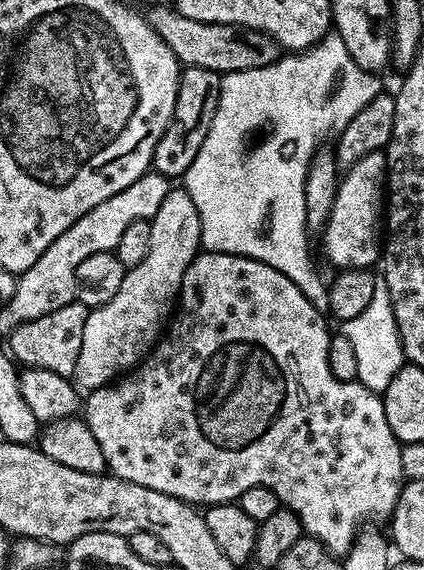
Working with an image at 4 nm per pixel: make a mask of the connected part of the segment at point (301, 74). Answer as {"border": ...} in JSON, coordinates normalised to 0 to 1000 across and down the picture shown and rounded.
{"border":[[[776,58],[762,68],[750,70],[738,82],[726,82],[719,89],[705,93],[672,95],[653,111],[639,111],[608,121],[571,121],[568,125],[540,125],[521,137],[519,168],[514,170],[514,191],[505,198],[505,212],[495,212],[495,233],[486,233],[486,247],[476,247],[476,261],[467,261],[467,275],[439,296],[429,311],[432,333],[441,335],[446,346],[458,353],[467,367],[472,382],[472,423],[481,440],[521,440],[535,447],[578,447],[592,454],[618,458],[646,472],[656,472],[675,486],[722,514],[722,528],[741,535],[757,549],[774,542],[774,496],[759,484],[745,482],[736,495],[726,491],[726,474],[736,468],[736,454],[717,447],[717,412],[726,405],[726,389],[722,388],[722,304],[731,282],[757,263],[762,247],[771,237],[790,239],[811,228],[814,219],[844,198],[844,191],[858,189],[870,177],[882,177],[882,170],[899,165],[901,153],[880,126],[854,121],[825,100],[816,79],[807,74],[807,65],[790,58]]]}

